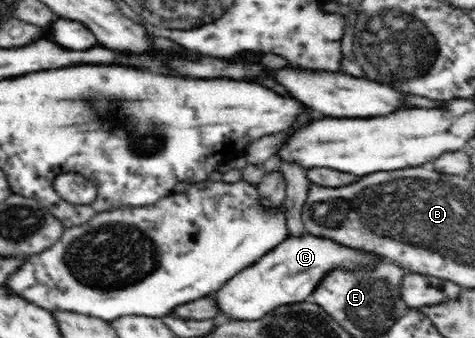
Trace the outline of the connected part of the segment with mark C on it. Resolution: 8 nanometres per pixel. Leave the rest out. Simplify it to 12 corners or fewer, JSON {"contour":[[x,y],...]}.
{"contour":[[308,232],[289,236],[210,296],[256,321],[310,300],[330,269],[372,265]]}

